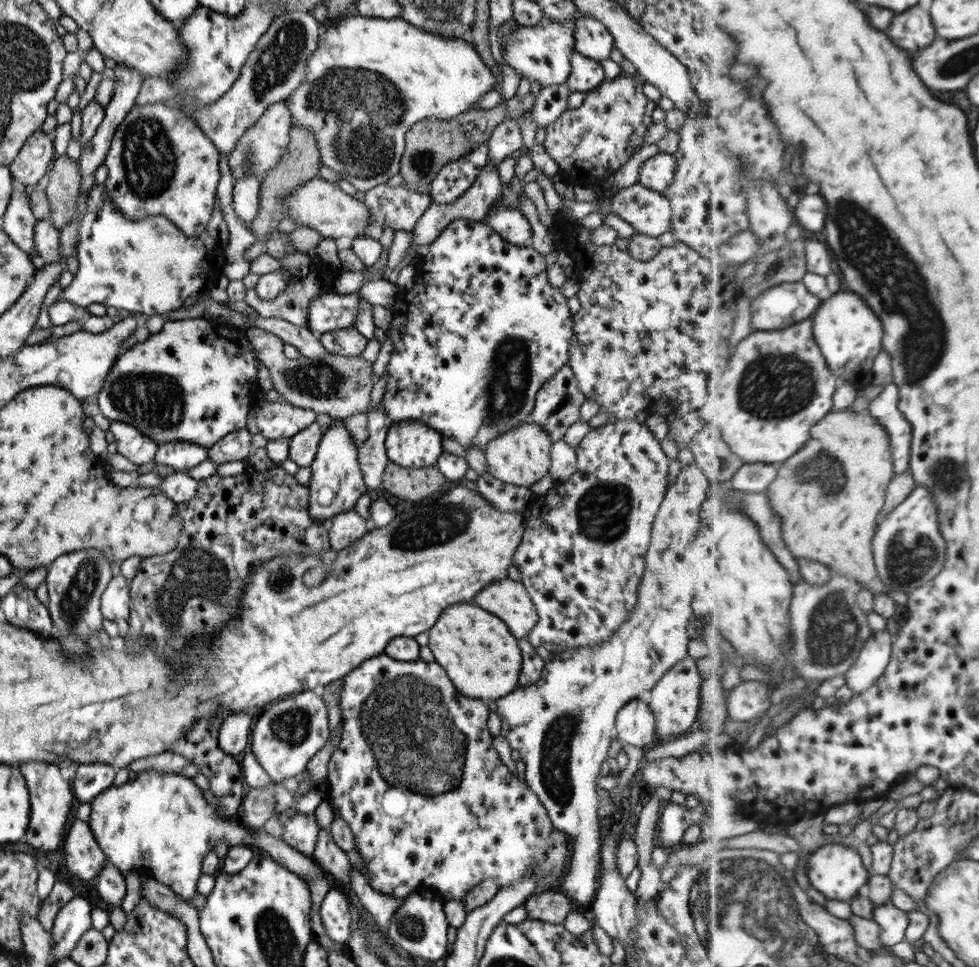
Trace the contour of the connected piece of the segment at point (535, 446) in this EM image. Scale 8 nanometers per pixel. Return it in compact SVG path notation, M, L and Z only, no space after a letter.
M525 421L508 432L493 438L484 450L487 472L506 484L531 487L549 473L551 467L551 440L548 433L536 423Z

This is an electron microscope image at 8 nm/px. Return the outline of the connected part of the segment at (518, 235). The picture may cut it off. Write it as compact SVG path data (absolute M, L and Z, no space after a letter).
M492 205L483 222L492 227L510 245L518 247L530 245L532 227L519 209Z

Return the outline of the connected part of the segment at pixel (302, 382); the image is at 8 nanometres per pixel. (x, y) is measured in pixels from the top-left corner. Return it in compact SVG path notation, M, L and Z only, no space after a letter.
M250 328L250 330L246 330L246 336L254 347L260 362L268 368L274 389L279 394L282 402L292 404L292 406L298 408L308 408L316 414L328 414L328 416L338 417L342 420L354 415L364 416L369 410L370 394L374 386L373 363L368 362L361 355L348 357L327 353L324 358L318 359L302 356L297 359L289 359L283 351L283 340L272 332L261 328Z

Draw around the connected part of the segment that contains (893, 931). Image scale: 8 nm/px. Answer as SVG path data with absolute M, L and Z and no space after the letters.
M892 901L875 909L875 919L882 927L882 942L884 946L900 945L907 940L911 923L909 912L895 906Z

